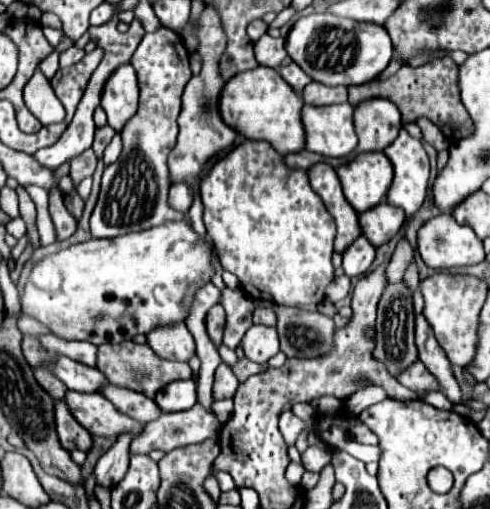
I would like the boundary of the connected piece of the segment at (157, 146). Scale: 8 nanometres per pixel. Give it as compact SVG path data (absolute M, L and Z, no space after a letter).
M159 28L153 34L145 34L139 48L131 58L135 68L141 98L137 114L125 124L123 152L119 160L105 168L101 180L101 192L91 214L89 226L93 238L115 238L129 232L153 228L165 220L187 220L185 214L175 212L167 204L169 194L169 168L167 156L177 142L177 116L181 110L181 94L191 80L189 52L183 46L183 38L169 28Z

